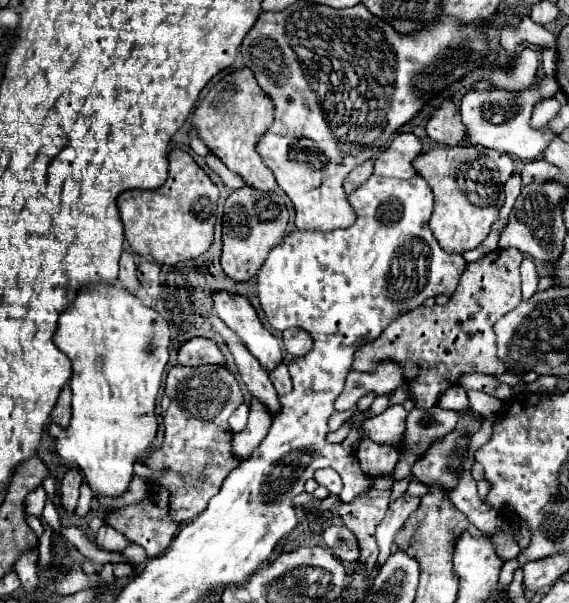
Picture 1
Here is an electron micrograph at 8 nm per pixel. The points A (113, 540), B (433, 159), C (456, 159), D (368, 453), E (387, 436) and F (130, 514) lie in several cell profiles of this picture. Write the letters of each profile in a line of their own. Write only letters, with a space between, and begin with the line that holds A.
A
B C
D
E
F

